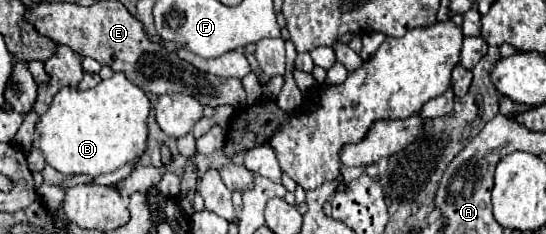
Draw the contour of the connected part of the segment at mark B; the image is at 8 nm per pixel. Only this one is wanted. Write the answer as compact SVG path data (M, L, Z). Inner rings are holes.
M113 73L113 77L103 79L95 89L79 91L77 87L61 87L53 97L47 113L39 115L31 147L39 149L45 157L45 163L57 169L63 175L77 175L87 173L99 177L103 173L117 171L127 161L133 161L137 155L145 153L147 147L147 115L149 115L149 99L143 89L133 85L123 73Z

